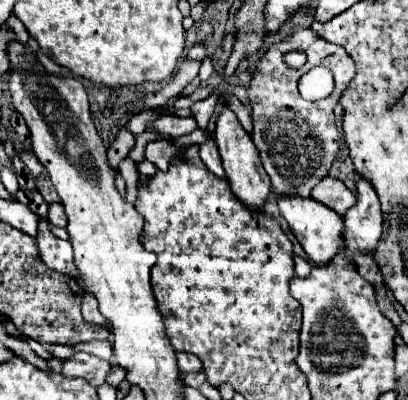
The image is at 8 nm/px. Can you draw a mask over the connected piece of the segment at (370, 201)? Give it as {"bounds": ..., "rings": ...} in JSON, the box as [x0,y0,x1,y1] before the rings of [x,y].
{"bounds":[345,178,385,288],"rings":[[[357,178],[357,204],[351,206],[351,210],[347,210],[345,214],[345,248],[347,248],[347,258],[355,262],[357,272],[377,288],[385,286],[379,264],[375,262],[375,248],[381,240],[381,226],[383,226],[383,216],[379,208],[379,198],[373,186],[365,178]]]}

